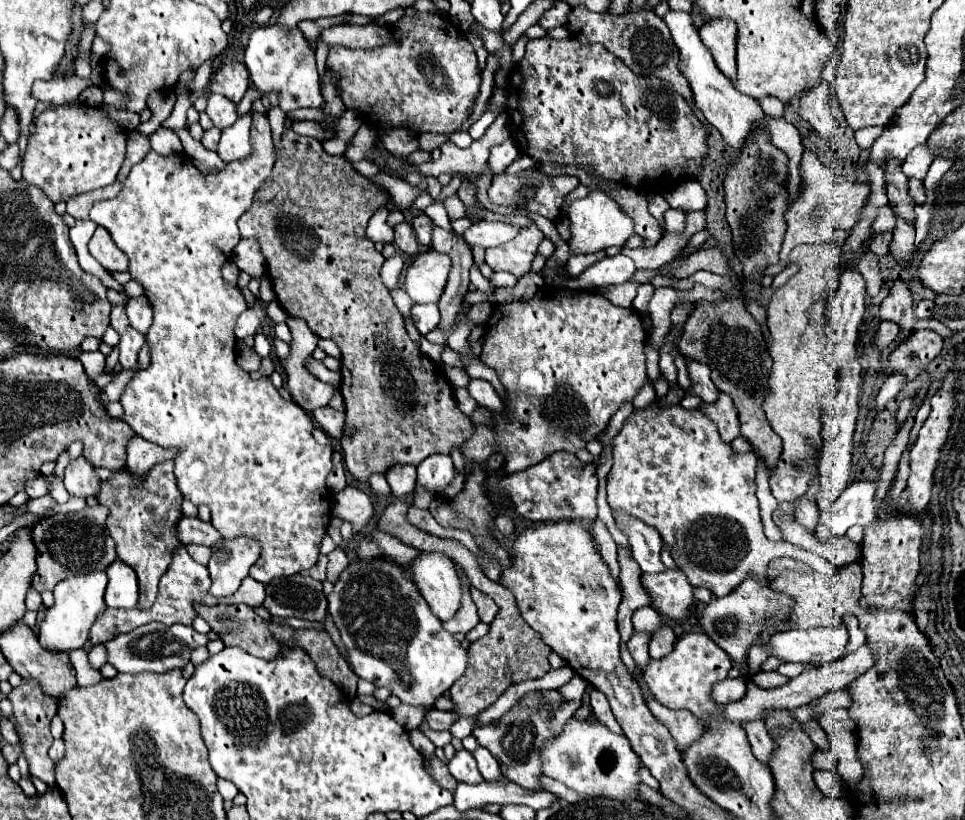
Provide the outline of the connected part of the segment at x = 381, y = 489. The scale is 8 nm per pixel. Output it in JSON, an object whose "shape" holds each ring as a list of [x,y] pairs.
{"shape":[[[373,473],[373,475],[369,477],[369,483],[371,483],[371,489],[373,489],[377,495],[389,495],[389,485],[387,485],[387,481],[385,481],[383,475]]]}

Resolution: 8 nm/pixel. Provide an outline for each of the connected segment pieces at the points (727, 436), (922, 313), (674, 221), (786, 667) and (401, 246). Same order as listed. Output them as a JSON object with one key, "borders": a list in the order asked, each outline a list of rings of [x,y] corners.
{"borders":[[[[721,393],[721,397],[717,399],[717,403],[713,405],[703,405],[703,411],[715,421],[715,425],[719,427],[721,439],[731,443],[733,439],[737,439],[741,435],[739,431],[739,417],[737,417],[737,409],[731,401],[731,397],[727,397],[725,393]]],[[[923,299],[915,305],[915,317],[917,319],[931,319],[933,317],[931,311],[933,311],[933,301],[929,301],[929,299]]],[[[669,209],[665,213],[665,231],[681,233],[685,229],[685,217],[687,213],[683,209]]],[[[783,663],[777,671],[779,671],[781,675],[785,675],[785,677],[797,677],[797,675],[801,675],[807,667],[809,667],[807,663]]],[[[407,221],[395,225],[395,247],[397,247],[397,251],[401,251],[409,257],[415,257],[419,253],[417,237],[413,233],[413,227]]]]}

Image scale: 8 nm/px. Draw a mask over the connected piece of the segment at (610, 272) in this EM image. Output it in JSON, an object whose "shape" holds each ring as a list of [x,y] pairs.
{"shape":[[[625,255],[605,257],[603,261],[591,265],[585,273],[581,273],[575,281],[561,283],[561,287],[567,289],[595,289],[603,285],[621,285],[631,279],[635,273],[635,263]]]}

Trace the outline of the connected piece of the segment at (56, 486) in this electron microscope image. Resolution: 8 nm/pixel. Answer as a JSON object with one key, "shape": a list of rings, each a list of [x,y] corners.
{"shape":[[[49,475],[47,477],[47,481],[51,483],[51,487],[49,487],[49,497],[51,499],[55,499],[57,503],[65,503],[67,499],[69,499],[69,493],[67,493],[67,489],[63,487],[63,481],[61,479],[53,479],[55,475]]]}

